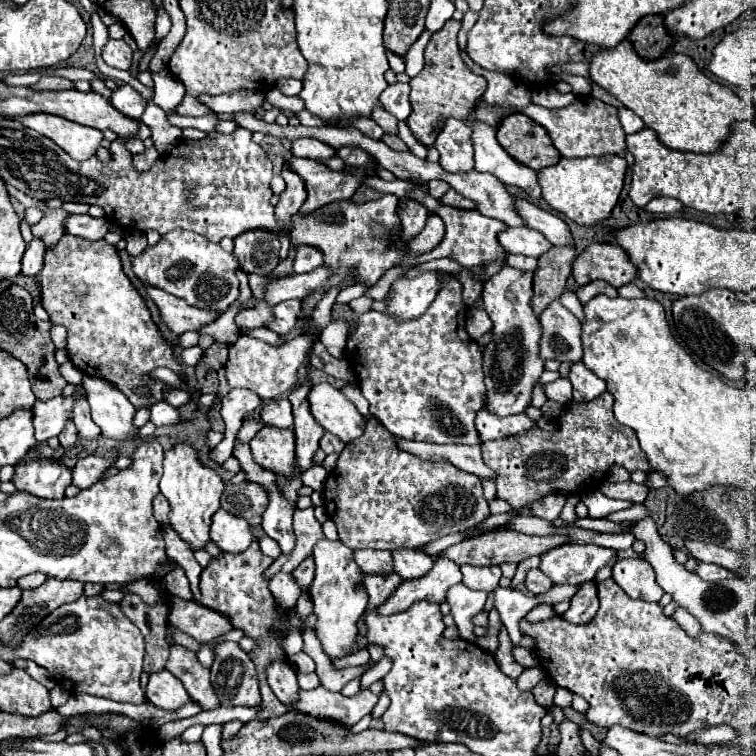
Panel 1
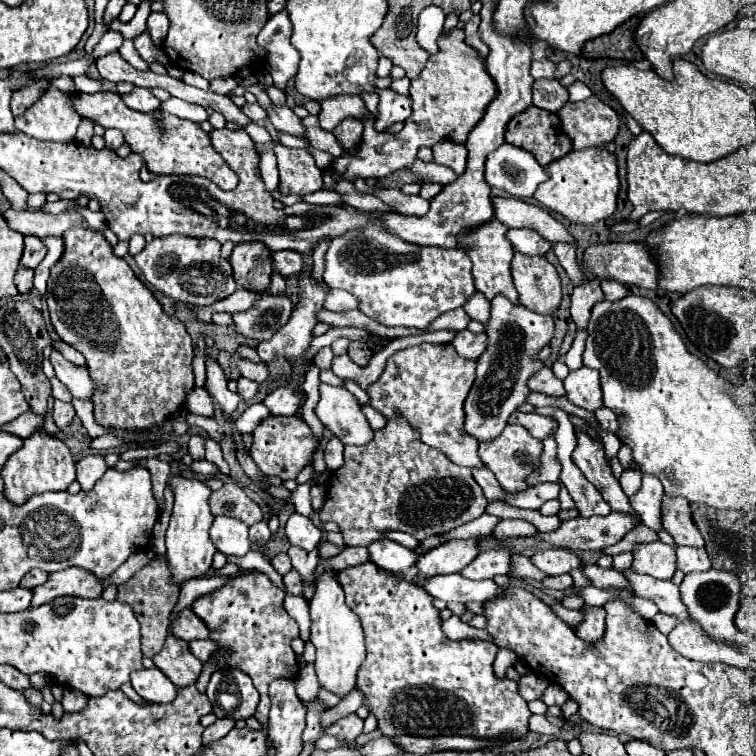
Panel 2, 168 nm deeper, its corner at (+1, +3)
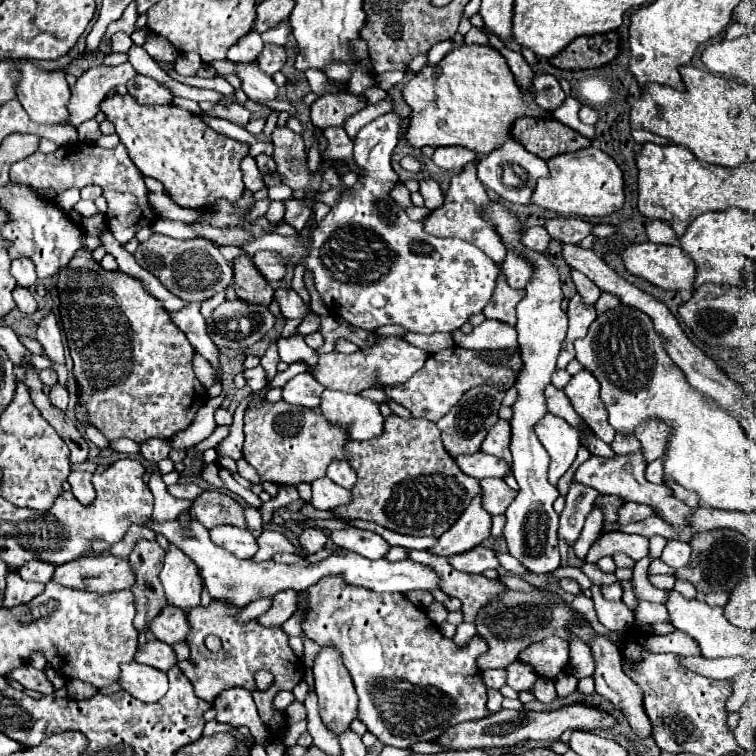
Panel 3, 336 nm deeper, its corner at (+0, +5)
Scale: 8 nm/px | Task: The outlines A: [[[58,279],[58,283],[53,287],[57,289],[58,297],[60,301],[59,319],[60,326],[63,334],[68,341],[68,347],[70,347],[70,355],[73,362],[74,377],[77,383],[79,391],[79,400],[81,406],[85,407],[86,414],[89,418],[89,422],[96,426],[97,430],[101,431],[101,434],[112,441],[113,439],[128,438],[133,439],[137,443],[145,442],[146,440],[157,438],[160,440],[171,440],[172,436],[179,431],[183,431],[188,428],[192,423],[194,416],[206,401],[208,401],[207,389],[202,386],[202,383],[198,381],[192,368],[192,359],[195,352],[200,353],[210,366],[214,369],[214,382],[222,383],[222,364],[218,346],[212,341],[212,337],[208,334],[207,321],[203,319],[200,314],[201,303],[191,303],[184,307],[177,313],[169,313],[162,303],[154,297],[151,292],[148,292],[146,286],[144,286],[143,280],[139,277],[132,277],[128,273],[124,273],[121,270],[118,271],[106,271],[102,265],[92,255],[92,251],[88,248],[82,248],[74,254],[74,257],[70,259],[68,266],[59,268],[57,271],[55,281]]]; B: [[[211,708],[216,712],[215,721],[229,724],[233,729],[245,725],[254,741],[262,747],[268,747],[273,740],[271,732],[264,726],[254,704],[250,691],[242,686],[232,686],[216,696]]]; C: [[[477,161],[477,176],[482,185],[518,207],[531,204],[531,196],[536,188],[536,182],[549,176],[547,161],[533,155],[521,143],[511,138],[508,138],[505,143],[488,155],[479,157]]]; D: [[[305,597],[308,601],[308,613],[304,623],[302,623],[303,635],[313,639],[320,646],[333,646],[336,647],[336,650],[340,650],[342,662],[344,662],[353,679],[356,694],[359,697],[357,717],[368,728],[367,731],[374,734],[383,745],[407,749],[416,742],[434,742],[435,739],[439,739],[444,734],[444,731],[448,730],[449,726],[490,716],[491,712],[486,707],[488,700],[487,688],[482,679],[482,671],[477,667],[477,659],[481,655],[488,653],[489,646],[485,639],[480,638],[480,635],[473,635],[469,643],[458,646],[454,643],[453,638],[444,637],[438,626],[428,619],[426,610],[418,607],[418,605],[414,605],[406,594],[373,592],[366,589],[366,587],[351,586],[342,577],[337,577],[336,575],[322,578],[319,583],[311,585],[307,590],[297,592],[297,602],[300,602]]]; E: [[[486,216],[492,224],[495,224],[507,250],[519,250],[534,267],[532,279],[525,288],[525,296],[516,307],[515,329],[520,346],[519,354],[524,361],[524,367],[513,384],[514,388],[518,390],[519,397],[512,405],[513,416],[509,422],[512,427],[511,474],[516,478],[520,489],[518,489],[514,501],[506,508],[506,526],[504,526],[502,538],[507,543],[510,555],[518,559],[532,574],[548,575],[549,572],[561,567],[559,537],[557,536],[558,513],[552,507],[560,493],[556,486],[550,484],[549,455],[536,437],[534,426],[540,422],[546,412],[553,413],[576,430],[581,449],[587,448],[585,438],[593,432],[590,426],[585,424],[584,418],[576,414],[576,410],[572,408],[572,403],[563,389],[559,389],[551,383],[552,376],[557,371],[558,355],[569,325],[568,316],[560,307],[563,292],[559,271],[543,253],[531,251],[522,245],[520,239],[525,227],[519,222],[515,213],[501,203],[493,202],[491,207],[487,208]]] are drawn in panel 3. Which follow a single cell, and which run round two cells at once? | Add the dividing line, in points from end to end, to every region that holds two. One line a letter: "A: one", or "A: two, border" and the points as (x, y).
A: two, border (169, 313), (168, 317), (187, 337), (188, 342), (195, 351)
B: one
C: one
D: one
E: two, border (550, 383), (543, 389), (543, 397), (548, 411)

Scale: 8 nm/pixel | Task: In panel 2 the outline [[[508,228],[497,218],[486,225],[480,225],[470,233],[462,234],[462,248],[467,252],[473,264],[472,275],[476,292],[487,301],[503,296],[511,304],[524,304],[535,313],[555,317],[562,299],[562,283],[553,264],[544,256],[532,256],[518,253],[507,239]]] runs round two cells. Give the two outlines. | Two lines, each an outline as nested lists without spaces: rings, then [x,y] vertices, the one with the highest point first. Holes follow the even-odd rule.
[[[494,218],[486,225],[480,225],[478,229],[462,234],[461,240],[464,243],[462,248],[467,252],[473,264],[472,275],[476,292],[479,292],[490,302],[497,296],[503,296],[511,301],[511,304],[518,305],[521,302],[519,302],[519,294],[515,290],[513,276],[511,275],[514,250],[513,245],[506,237],[507,231],[507,226]]]
[[[514,251],[511,275],[519,302],[524,307],[555,317],[562,302],[562,283],[555,267],[546,257]]]

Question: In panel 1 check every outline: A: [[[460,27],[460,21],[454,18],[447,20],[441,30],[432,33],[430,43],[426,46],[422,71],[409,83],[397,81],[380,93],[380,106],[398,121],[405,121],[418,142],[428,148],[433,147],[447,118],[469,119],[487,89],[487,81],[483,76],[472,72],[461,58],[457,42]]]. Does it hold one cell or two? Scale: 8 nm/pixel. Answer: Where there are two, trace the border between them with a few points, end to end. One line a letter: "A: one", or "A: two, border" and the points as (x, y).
A: two, border (409, 83), (408, 101), (410, 111), (405, 121)

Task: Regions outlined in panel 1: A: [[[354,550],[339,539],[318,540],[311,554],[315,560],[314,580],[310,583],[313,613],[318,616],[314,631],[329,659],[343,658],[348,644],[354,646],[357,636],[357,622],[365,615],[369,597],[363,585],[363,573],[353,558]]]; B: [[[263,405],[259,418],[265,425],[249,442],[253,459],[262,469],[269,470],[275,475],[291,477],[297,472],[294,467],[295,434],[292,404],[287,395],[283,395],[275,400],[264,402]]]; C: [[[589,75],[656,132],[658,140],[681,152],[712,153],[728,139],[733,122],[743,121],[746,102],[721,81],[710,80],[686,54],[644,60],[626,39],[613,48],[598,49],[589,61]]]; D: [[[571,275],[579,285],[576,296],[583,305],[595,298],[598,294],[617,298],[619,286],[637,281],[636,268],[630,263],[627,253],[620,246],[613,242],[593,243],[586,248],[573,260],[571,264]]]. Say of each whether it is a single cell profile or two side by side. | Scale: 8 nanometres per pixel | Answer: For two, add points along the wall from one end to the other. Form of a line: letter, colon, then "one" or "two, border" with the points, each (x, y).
A: one
B: two, border (265, 425), (279, 427), (292, 429)
C: one
D: two, border (579, 286), (599, 278), (616, 288)

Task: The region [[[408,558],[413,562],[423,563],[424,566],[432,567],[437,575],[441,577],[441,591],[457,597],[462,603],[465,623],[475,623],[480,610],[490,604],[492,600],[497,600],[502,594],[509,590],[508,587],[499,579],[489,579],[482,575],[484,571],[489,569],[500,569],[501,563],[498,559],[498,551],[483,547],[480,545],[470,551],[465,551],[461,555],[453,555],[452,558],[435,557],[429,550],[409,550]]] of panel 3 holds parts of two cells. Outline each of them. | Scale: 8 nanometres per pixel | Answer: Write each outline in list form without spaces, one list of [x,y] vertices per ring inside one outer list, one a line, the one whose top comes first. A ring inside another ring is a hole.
[[[480,545],[461,555],[453,555],[448,558],[448,563],[458,571],[470,574],[483,574],[489,569],[500,569],[498,551]]]
[[[409,550],[408,558],[432,567],[440,575],[441,591],[461,601],[465,623],[475,623],[482,608],[509,590],[499,579],[489,579],[482,574],[464,573],[454,569],[448,559],[435,557],[429,550]]]

